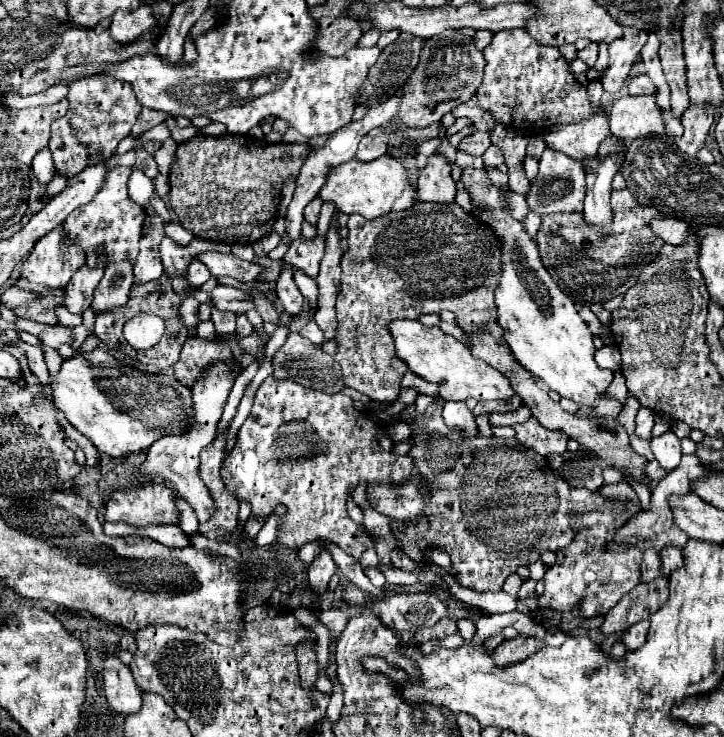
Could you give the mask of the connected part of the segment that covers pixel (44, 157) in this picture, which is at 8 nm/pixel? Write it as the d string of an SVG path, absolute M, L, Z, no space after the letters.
M47 147L41 153L37 153L37 157L33 157L31 169L33 169L33 173L41 185L47 185L53 179L55 169L53 169L53 159L51 159L51 153Z

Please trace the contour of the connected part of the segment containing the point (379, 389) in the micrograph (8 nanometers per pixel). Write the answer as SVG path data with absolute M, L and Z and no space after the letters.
M417 201L413 207L401 211L401 213L389 213L385 217L377 217L373 221L365 221L365 217L359 217L359 215L349 215L349 221L347 221L347 229L349 229L349 235L347 235L347 245L349 249L343 253L341 257L341 291L337 295L337 321L339 321L339 327L337 327L337 335L335 335L335 341L339 343L339 351L333 355L333 359L341 365L341 371L343 371L343 381L347 387L367 395L371 401L377 401L377 403L385 403L385 405L391 405L393 401L397 401L399 397L399 391L401 391L401 377L409 371L409 367L405 363L401 363L401 359L395 357L395 345L393 345L393 337L389 333L389 323L395 321L395 319L417 319L421 313L439 313L439 311L453 311L455 317L457 317L457 323L459 327L465 331L479 331L479 329L485 329L489 331L493 337L501 339L503 333L501 333L501 327L495 323L495 301L493 301L493 295L495 295L495 289L497 289L497 283L499 283L499 277L501 277L501 249L499 249L499 241L495 239L495 235L491 231L487 231L487 227L481 227L481 225L471 225L467 213L457 205L457 203L423 203L423 201Z

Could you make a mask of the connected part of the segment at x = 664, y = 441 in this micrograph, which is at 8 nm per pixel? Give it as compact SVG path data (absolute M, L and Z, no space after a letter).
M667 431L665 435L661 437L653 437L651 441L651 449L653 449L653 455L655 459L659 461L659 465L665 469L665 471L673 471L679 461L681 461L681 447L679 447L679 439L673 431Z

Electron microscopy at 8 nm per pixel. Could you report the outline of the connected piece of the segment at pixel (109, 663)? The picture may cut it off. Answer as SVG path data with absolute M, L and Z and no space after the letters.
M107 657L103 661L103 685L105 697L113 711L121 715L133 715L141 709L141 689L137 687L131 669L119 661L119 657Z

